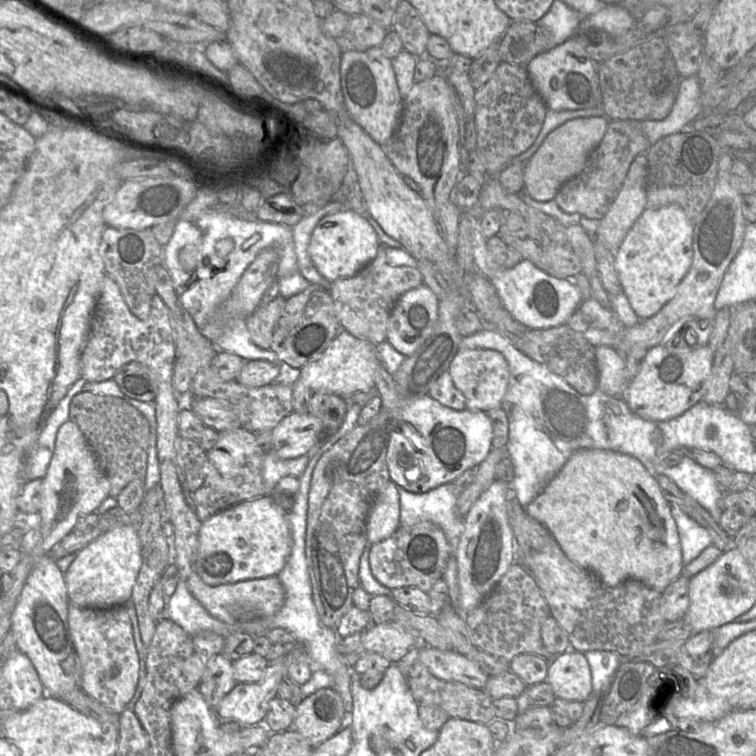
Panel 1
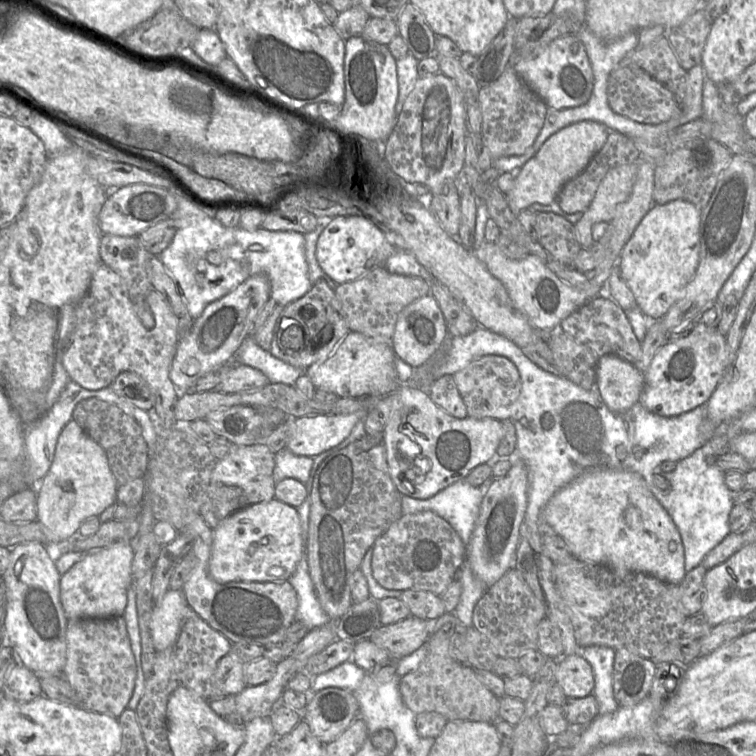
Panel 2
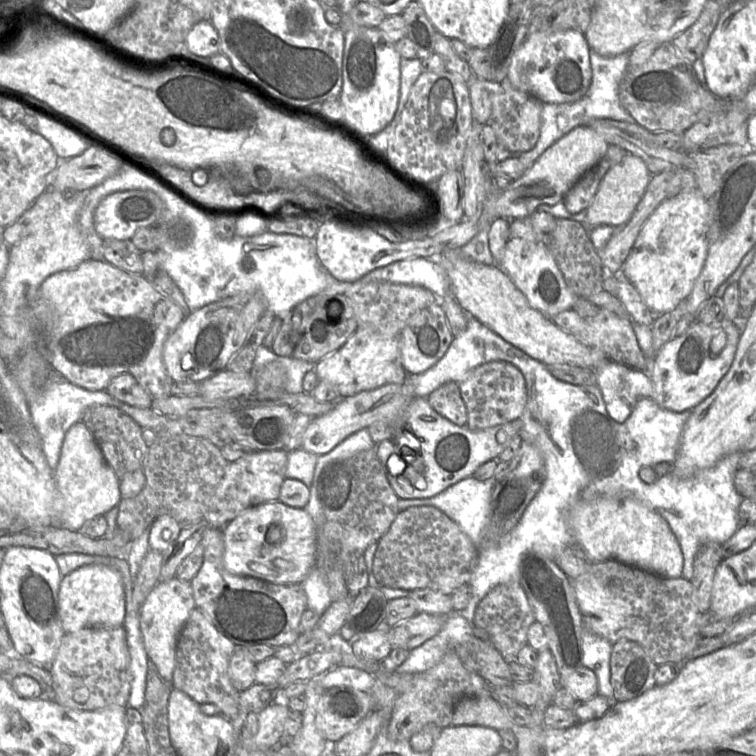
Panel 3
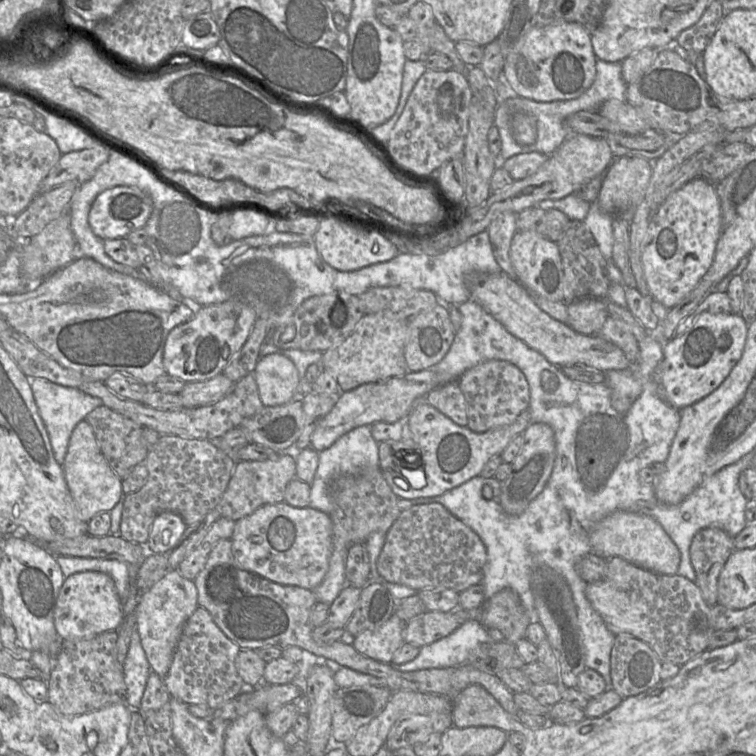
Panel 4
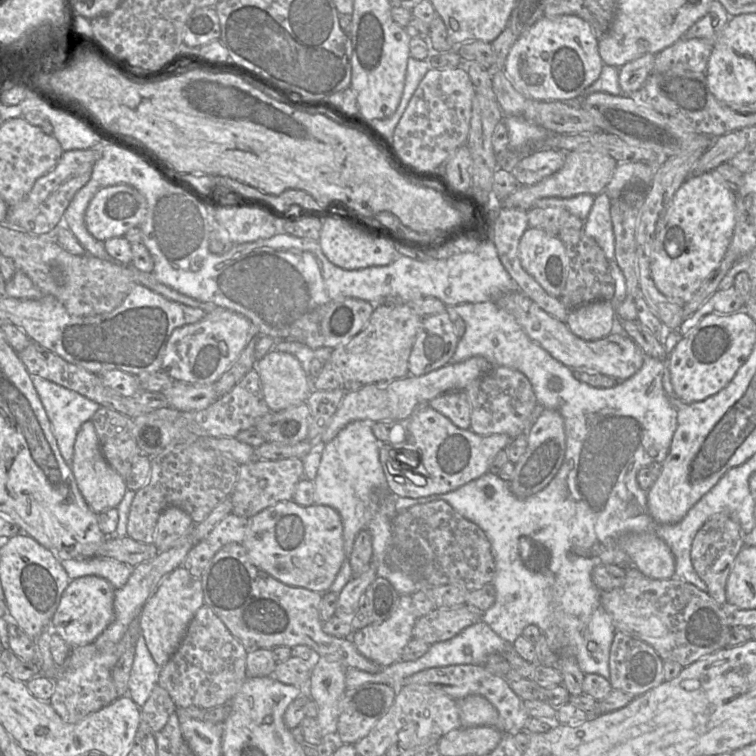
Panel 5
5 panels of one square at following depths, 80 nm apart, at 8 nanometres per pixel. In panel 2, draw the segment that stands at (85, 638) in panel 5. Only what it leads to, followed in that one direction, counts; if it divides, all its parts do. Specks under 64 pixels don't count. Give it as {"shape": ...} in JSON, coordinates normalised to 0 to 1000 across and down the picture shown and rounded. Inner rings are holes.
{"shape":[[[156,716],[116,730],[79,765],[79,792],[89,819],[163,815],[169,778],[176,771],[177,726],[172,717]]]}

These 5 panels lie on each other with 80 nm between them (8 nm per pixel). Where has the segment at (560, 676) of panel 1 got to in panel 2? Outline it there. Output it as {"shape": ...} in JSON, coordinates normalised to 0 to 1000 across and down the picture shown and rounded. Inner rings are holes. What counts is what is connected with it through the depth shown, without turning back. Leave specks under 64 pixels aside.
{"shape":[[[767,864],[737,873],[735,905],[751,923],[774,923],[783,918],[787,901],[782,880]]]}

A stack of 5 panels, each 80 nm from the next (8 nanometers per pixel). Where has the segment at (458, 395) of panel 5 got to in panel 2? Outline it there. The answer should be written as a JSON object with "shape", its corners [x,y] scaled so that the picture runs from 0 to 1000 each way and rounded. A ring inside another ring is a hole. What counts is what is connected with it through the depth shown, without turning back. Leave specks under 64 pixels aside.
{"shape":[[[587,496],[573,504],[566,522],[575,534],[595,549],[608,554],[619,549],[599,496]]]}

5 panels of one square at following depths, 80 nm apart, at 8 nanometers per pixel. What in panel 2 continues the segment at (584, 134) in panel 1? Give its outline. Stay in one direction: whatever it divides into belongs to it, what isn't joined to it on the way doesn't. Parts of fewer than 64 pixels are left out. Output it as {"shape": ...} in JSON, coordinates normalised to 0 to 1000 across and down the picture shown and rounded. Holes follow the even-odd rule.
{"shape":[[[779,159],[758,163],[729,179],[687,226],[675,228],[681,229],[681,238],[668,259],[676,279],[687,283],[708,269],[726,271],[737,266],[743,247],[776,221],[803,187],[804,179],[806,171],[799,164]]]}

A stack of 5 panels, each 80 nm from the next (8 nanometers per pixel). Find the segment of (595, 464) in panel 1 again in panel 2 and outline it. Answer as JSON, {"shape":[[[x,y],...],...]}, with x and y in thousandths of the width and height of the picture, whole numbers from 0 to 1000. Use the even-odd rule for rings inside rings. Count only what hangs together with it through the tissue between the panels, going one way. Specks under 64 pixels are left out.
{"shape":[[[799,618],[776,622],[726,660],[716,689],[747,716],[763,741],[802,749],[816,763],[847,757],[899,772],[907,759],[898,702],[844,626]]]}

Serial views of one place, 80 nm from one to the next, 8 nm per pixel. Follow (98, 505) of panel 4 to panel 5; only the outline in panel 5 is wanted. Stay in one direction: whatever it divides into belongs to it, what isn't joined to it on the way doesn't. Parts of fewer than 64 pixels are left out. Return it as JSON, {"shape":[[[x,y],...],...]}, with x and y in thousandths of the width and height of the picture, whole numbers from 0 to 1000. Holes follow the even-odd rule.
{"shape":[[[120,557],[110,560],[102,573],[94,622],[106,652],[119,673],[127,680],[153,672],[169,648],[165,635],[139,608]]]}

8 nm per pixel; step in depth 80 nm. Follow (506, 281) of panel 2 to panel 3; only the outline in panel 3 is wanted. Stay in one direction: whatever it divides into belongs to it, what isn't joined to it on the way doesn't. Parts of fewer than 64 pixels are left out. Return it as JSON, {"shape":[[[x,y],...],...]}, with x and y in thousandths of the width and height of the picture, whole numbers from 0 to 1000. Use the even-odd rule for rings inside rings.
{"shape":[[[673,315],[661,348],[698,402],[730,422],[739,414],[755,410],[765,393],[751,381],[730,336],[722,324],[689,315]]]}

